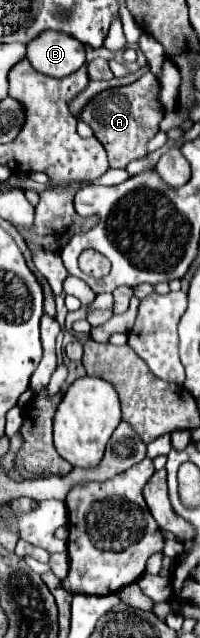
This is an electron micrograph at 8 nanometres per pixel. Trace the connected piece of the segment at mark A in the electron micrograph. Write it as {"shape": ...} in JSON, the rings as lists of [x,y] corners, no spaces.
{"shape":[[[148,71],[136,83],[98,93],[82,111],[80,119],[94,129],[94,135],[108,151],[110,167],[126,169],[130,161],[146,157],[146,143],[158,133],[158,123],[164,117],[164,109],[158,103],[156,93],[158,79]]]}

